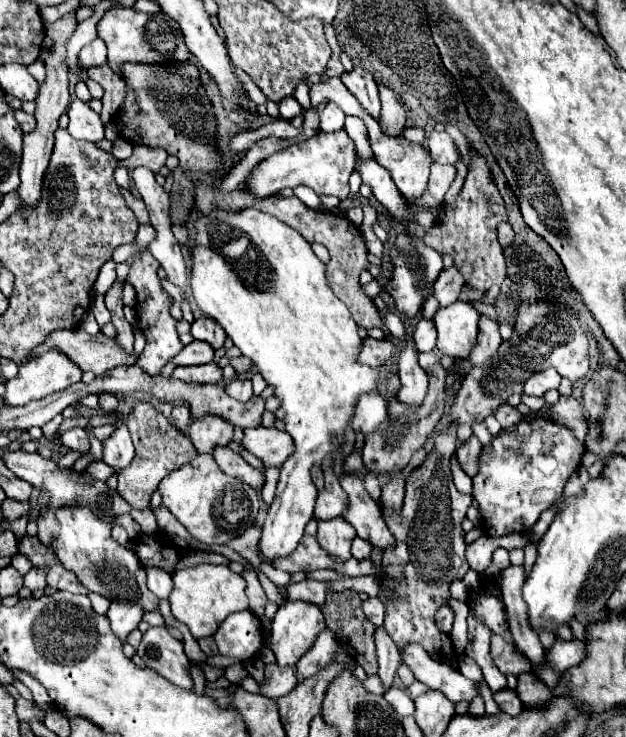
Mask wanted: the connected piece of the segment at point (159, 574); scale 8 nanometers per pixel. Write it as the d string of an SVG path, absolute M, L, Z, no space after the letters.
M146 569L146 575L148 575L148 589L156 597L166 599L172 591L172 575L164 569Z

